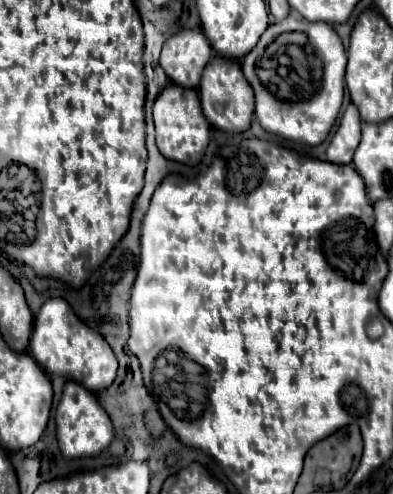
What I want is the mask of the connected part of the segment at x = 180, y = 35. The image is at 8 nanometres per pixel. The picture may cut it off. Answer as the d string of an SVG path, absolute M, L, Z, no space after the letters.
M182 29L166 39L160 65L172 83L196 89L202 69L212 57L212 47L200 29Z

